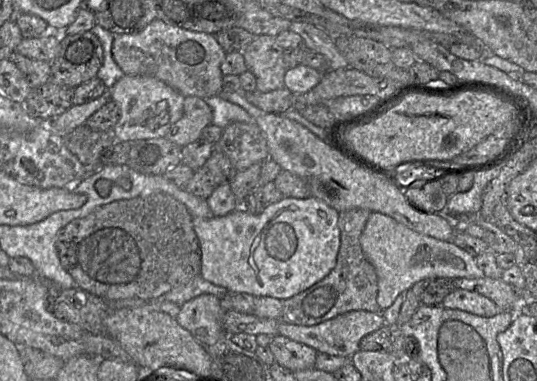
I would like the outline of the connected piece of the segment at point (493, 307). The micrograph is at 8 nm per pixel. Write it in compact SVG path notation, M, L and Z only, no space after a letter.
M459 288L444 298L442 306L463 310L482 317L493 317L500 312L498 306L491 299L477 292Z

